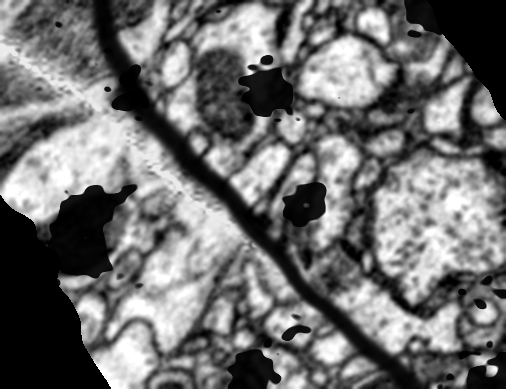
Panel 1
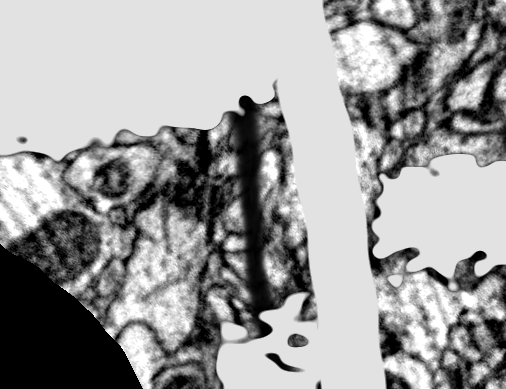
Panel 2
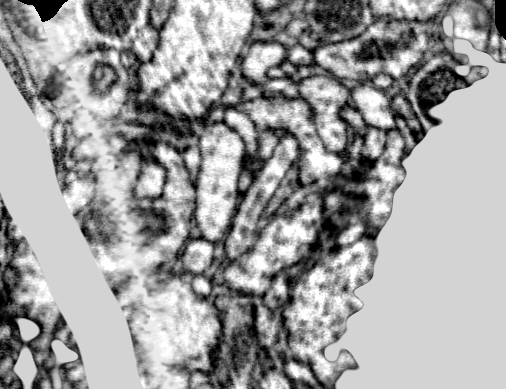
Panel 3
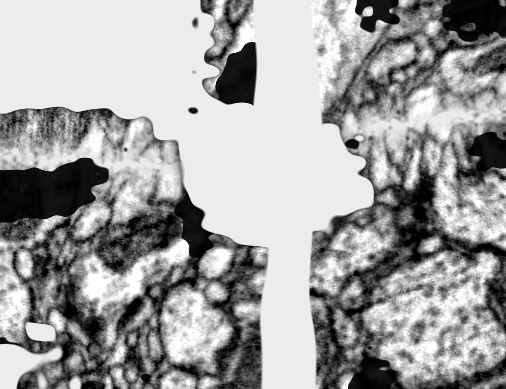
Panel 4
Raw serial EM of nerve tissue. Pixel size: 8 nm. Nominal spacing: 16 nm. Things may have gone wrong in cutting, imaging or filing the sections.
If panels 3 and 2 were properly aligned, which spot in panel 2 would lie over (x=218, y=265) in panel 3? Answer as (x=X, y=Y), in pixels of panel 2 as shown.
(x=272, y=135)

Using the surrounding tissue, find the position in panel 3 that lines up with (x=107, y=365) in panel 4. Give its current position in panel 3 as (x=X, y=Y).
(x=43, y=367)

